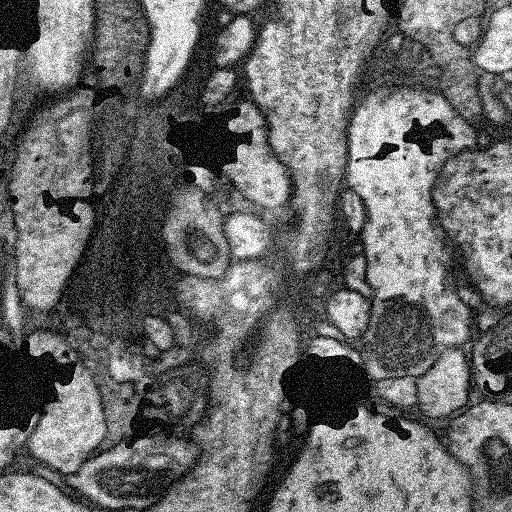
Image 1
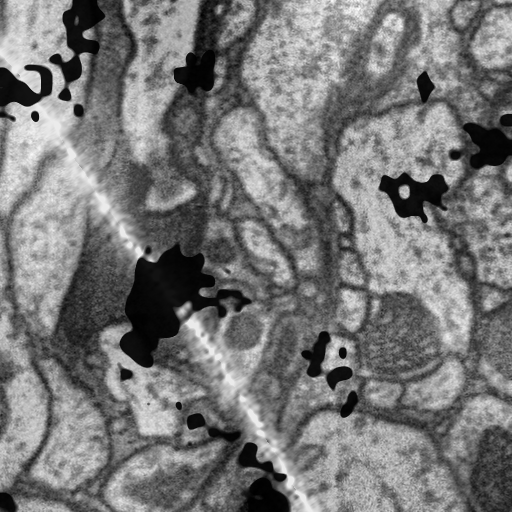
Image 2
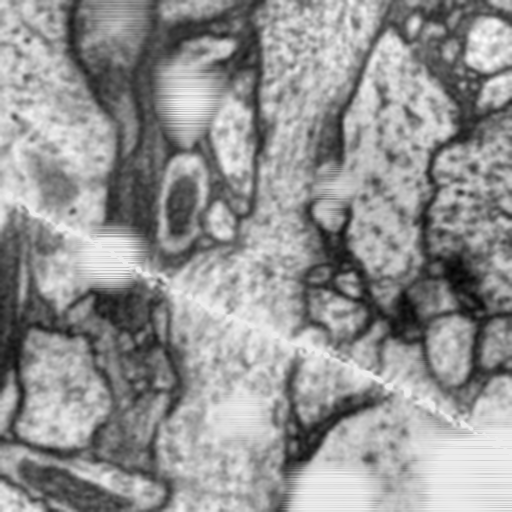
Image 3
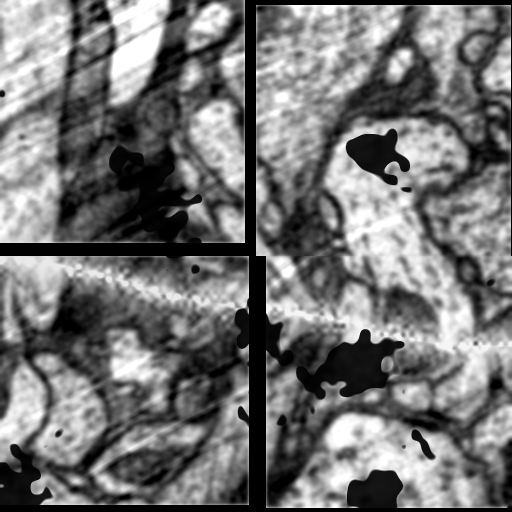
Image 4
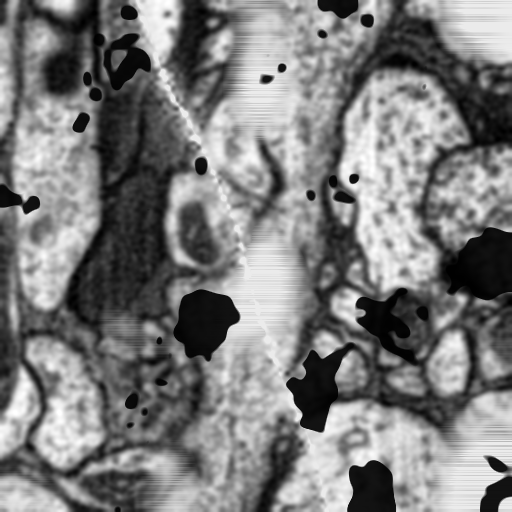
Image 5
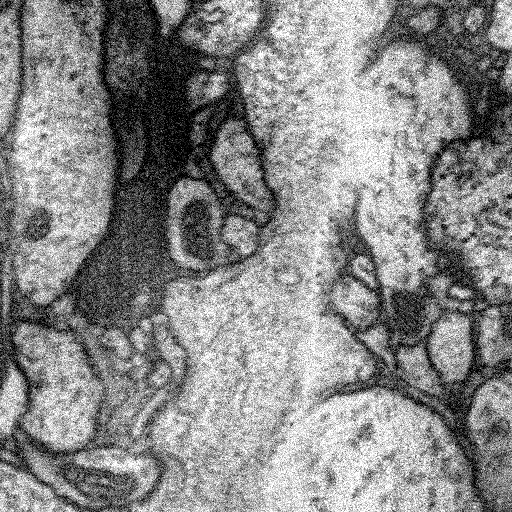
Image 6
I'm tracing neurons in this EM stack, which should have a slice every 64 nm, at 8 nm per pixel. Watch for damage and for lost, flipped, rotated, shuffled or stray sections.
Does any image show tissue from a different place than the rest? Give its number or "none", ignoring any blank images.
none

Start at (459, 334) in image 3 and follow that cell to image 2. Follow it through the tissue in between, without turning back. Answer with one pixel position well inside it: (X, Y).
(434, 393)

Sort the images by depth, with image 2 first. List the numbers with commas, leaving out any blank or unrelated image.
2, 4, 1, 5, 6, 3

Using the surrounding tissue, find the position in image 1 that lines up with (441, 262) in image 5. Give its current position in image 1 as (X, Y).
(444, 266)

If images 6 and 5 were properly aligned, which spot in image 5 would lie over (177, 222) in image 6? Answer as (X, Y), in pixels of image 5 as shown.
(173, 214)

